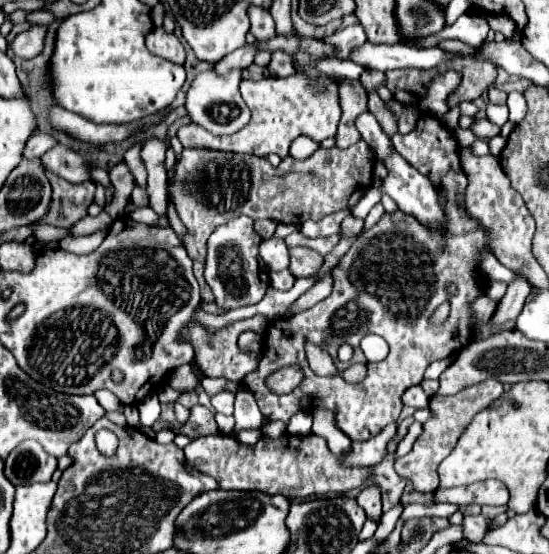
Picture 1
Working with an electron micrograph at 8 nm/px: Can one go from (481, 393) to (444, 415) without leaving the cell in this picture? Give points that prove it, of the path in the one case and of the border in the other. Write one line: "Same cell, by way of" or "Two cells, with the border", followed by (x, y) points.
Same cell, by way of (465, 405)

